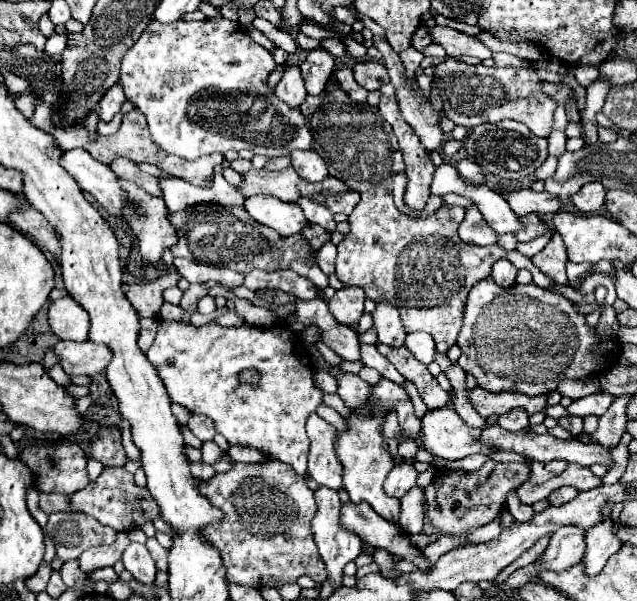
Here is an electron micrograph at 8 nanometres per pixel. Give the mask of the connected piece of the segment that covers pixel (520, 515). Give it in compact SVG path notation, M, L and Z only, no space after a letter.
M515 489L507 495L507 507L509 507L511 515L513 515L517 521L531 521L531 517L535 515L535 511L533 511L531 505L525 505L525 503L519 501Z

